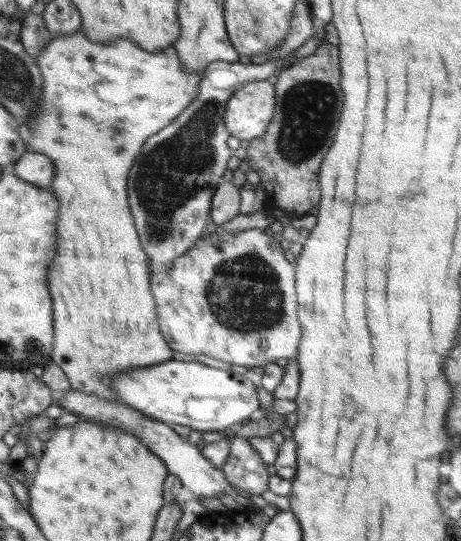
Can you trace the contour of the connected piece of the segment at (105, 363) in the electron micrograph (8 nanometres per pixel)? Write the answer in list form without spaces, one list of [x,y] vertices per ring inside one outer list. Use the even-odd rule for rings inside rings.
[[[81,31],[71,35],[51,38],[47,46],[43,48],[43,52],[37,54],[35,63],[43,75],[43,90],[39,95],[39,105],[36,105],[34,117],[26,123],[27,129],[29,129],[27,147],[31,152],[43,153],[51,161],[54,168],[54,177],[49,188],[55,193],[55,197],[59,201],[54,246],[57,254],[55,254],[55,258],[53,258],[53,262],[49,266],[49,275],[47,275],[49,293],[51,293],[51,299],[53,299],[54,342],[52,361],[68,376],[71,389],[95,394],[105,398],[105,400],[111,400],[111,402],[121,402],[121,397],[117,397],[115,391],[109,387],[110,377],[118,375],[118,373],[126,373],[129,369],[134,369],[137,366],[149,366],[165,362],[173,357],[173,351],[163,339],[157,323],[156,303],[150,288],[151,271],[148,268],[148,257],[141,246],[133,221],[133,214],[129,207],[126,188],[127,179],[145,141],[156,135],[163,127],[168,127],[197,96],[199,82],[201,82],[201,78],[205,74],[205,69],[185,73],[185,69],[181,67],[179,55],[177,55],[177,51],[172,46],[158,52],[148,52],[125,38],[117,38],[117,41],[113,40],[113,42],[99,45],[97,42],[89,41],[89,38]]]

